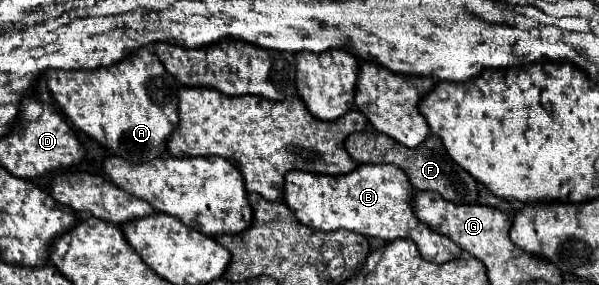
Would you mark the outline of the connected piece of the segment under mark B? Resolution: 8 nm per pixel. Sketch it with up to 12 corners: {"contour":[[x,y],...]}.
{"contour":[[395,165],[337,177],[293,169],[283,201],[311,229],[413,239],[445,263],[459,245],[415,217]]}

